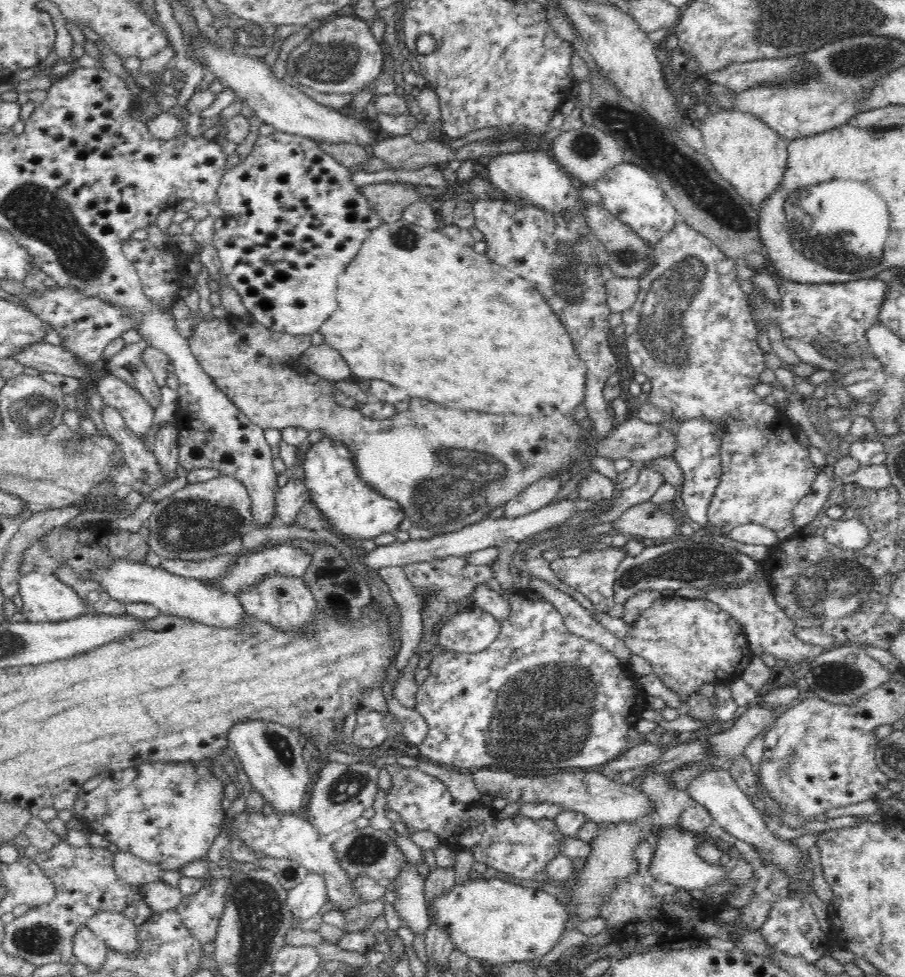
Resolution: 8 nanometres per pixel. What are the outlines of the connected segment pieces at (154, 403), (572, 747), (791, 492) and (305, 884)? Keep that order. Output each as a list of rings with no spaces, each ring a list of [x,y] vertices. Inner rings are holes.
[[[144,340],[136,344],[125,343],[124,348],[104,365],[107,372],[127,382],[156,411],[162,402],[161,386],[144,362],[143,352],[146,347],[148,344]]]
[[[519,589],[514,594],[506,595],[508,603],[512,608],[511,618],[501,622],[500,635],[489,648],[478,653],[458,653],[446,651],[440,656],[436,656],[428,667],[430,676],[420,686],[417,696],[415,709],[426,719],[428,723],[428,736],[418,746],[421,753],[421,760],[426,760],[435,765],[447,769],[467,771],[470,768],[492,769],[493,771],[507,771],[515,776],[544,776],[553,772],[558,772],[560,768],[592,768],[610,763],[618,759],[626,748],[628,730],[635,726],[641,718],[642,712],[648,706],[647,696],[638,684],[634,683],[624,672],[622,663],[612,655],[612,652],[605,650],[602,646],[582,639],[568,631],[564,625],[564,617],[554,607],[552,602],[548,602],[543,596],[532,590]]]
[[[678,220],[674,224],[674,228],[670,232],[666,232],[656,245],[651,246],[653,268],[646,272],[639,280],[639,292],[634,302],[634,306],[621,313],[622,323],[625,324],[624,342],[627,346],[627,360],[630,362],[633,370],[642,372],[647,376],[647,380],[652,383],[652,388],[648,395],[648,401],[658,406],[664,413],[674,416],[677,420],[677,426],[682,424],[684,420],[692,420],[692,418],[703,418],[710,420],[714,425],[720,425],[724,429],[722,434],[722,446],[720,447],[722,476],[718,488],[714,493],[714,498],[708,506],[708,520],[712,527],[719,528],[718,532],[728,535],[729,532],[737,526],[754,523],[764,525],[767,529],[774,531],[783,531],[786,526],[791,526],[792,512],[798,501],[806,496],[811,490],[811,484],[816,478],[819,468],[817,468],[809,457],[808,449],[800,445],[796,439],[796,427],[791,420],[778,412],[777,408],[772,405],[766,405],[762,401],[762,397],[758,397],[754,393],[754,386],[760,382],[760,375],[765,369],[764,351],[760,349],[756,341],[757,326],[754,320],[754,310],[748,302],[748,295],[742,291],[737,276],[737,264],[739,261],[728,258],[712,240],[703,234],[696,232],[689,224],[682,220]]]
[[[308,872],[306,878],[295,888],[287,892],[288,909],[300,920],[312,918],[320,908],[329,902],[328,890],[324,877]]]

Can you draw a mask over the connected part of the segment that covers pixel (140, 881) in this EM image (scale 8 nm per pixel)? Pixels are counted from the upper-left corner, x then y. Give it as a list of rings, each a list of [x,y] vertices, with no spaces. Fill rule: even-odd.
[[[120,850],[114,854],[114,870],[130,886],[148,886],[164,874],[160,867]]]

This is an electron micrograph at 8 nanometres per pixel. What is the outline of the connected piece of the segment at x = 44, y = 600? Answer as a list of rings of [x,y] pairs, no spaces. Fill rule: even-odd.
[[[40,570],[23,574],[18,580],[19,594],[23,600],[23,614],[30,623],[63,622],[88,614],[88,603],[57,575]]]

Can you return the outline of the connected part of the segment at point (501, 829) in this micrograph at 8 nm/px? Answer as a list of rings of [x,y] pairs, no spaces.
[[[397,763],[393,766],[387,767],[388,772],[391,774],[391,787],[387,792],[387,805],[389,809],[395,810],[401,816],[401,820],[408,826],[413,827],[414,829],[419,830],[428,830],[428,832],[432,832],[432,834],[436,834],[438,836],[438,840],[440,844],[446,845],[449,847],[455,848],[455,850],[470,850],[472,852],[474,858],[478,862],[483,862],[486,866],[490,866],[490,868],[495,868],[496,870],[500,870],[500,872],[504,872],[504,874],[508,874],[508,876],[512,876],[512,878],[518,878],[518,880],[536,880],[536,882],[548,882],[549,878],[548,873],[546,873],[546,866],[548,866],[548,862],[552,860],[552,858],[556,858],[556,856],[560,856],[560,846],[562,846],[562,842],[564,842],[565,834],[560,831],[558,825],[556,825],[556,821],[554,819],[540,819],[534,820],[530,817],[522,816],[522,815],[512,815],[509,818],[504,818],[499,820],[497,816],[498,810],[493,809],[492,807],[484,807],[478,802],[474,803],[462,803],[458,802],[452,797],[452,794],[448,791],[448,788],[440,781],[438,778],[424,773],[420,771],[418,767],[416,768],[404,768],[404,766],[400,766]]]

